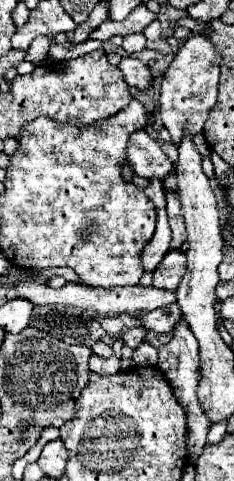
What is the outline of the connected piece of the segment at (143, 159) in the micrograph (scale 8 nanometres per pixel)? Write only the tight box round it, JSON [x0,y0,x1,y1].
[127,130,173,180]

